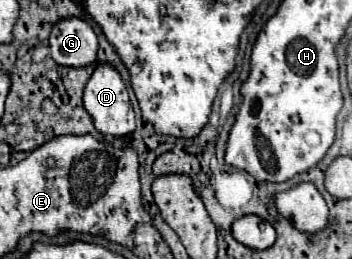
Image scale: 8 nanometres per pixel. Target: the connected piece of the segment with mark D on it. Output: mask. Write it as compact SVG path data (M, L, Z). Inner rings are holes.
M97 64L95 72L91 74L91 78L89 78L87 86L85 86L83 106L91 114L91 118L95 122L95 128L101 134L127 136L127 134L131 134L135 130L135 116L133 116L133 108L129 104L127 86L125 86L121 74L111 64Z

